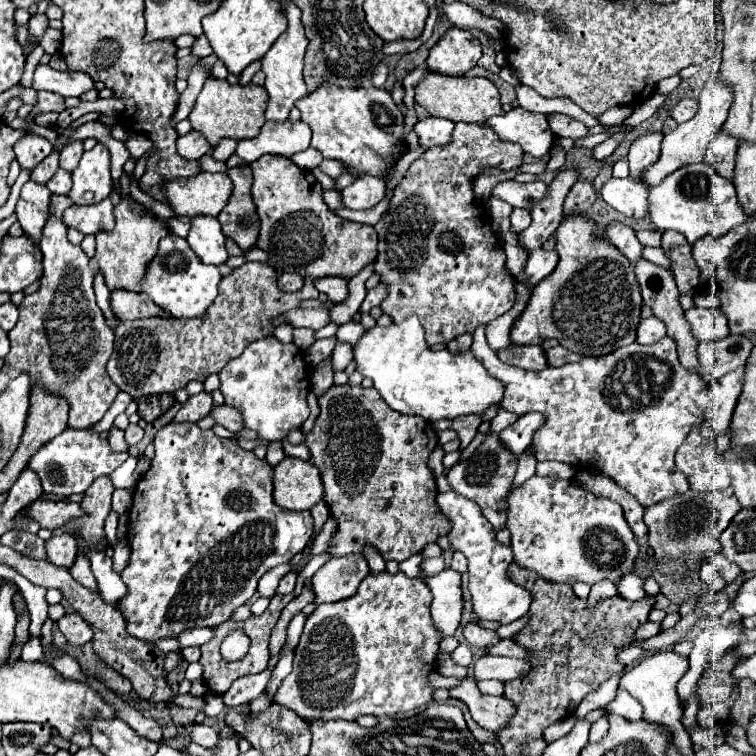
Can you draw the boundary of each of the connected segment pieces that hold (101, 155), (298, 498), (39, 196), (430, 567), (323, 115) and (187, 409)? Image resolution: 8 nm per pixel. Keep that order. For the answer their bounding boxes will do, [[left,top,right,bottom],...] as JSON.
[[68,144,112,204],[274,456,324,510],[16,180,50,242],[420,556,444,576],[296,84,404,176],[172,392,214,422]]

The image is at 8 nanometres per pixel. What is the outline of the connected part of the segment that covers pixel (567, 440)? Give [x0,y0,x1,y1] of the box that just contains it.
[472,324,708,508]

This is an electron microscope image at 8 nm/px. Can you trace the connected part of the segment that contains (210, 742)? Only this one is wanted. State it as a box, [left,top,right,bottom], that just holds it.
[190,724,218,748]

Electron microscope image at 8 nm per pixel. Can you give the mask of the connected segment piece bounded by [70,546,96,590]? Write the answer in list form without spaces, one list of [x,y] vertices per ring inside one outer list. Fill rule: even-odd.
[[[78,546],[78,556],[76,556],[76,560],[74,560],[72,568],[70,568],[70,574],[78,584],[82,584],[82,586],[86,586],[90,590],[96,590],[96,580],[94,580],[92,570],[90,570],[88,556],[80,546]]]

